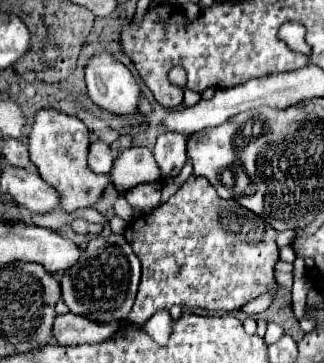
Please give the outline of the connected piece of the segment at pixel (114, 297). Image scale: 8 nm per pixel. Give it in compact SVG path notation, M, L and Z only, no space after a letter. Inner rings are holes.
M110 235L106 239L92 239L82 255L82 259L70 267L62 277L62 299L72 313L84 315L98 323L108 323L110 319L126 319L138 291L140 283L140 259L134 255L132 247L122 235ZM114 283L120 283L118 291Z

